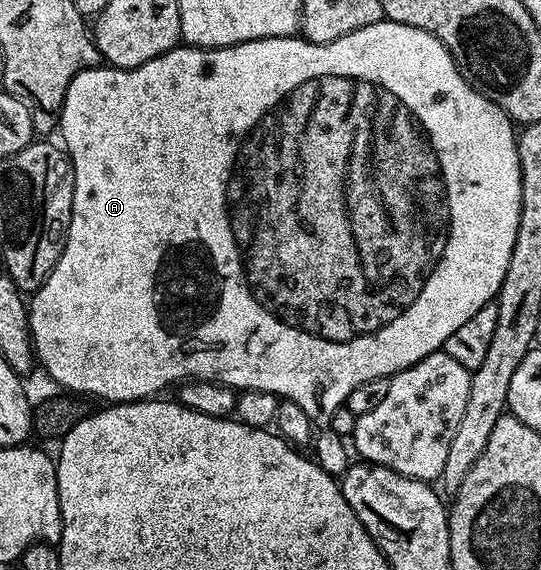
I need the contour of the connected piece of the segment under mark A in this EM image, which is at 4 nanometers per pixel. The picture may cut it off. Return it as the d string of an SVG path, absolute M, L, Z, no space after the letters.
M381 20L378 24L358 28L326 44L314 44L302 36L289 36L250 40L242 44L215 48L201 48L195 44L184 45L177 44L170 52L154 60L146 60L146 64L135 66L132 70L121 70L107 64L83 70L78 72L78 76L74 76L74 80L70 80L70 88L66 88L66 96L58 119L58 134L64 137L62 146L72 160L74 172L72 219L68 239L62 248L62 256L58 256L58 264L54 264L50 276L34 291L27 303L28 327L32 333L35 361L39 369L41 366L58 385L65 386L68 389L65 391L69 395L83 396L88 400L101 398L101 403L104 404L152 400L163 395L160 393L167 386L175 387L185 380L195 380L218 382L236 392L257 390L263 394L274 394L285 402L298 404L298 408L302 408L302 412L310 416L313 424L331 423L336 409L347 403L350 392L354 392L358 384L366 384L366 380L375 378L388 378L408 366L413 366L418 360L437 353L444 347L446 340L450 340L451 334L458 332L458 328L462 328L462 324L466 324L466 320L474 316L474 312L489 305L500 293L506 268L510 268L510 252L514 252L514 240L518 237L518 220L522 216L522 172L516 147L517 127L508 114L502 112L502 108L498 108L498 104L482 96L482 92L473 88L462 76L462 72L458 72L442 40L438 40L422 28L410 28L410 24Z

